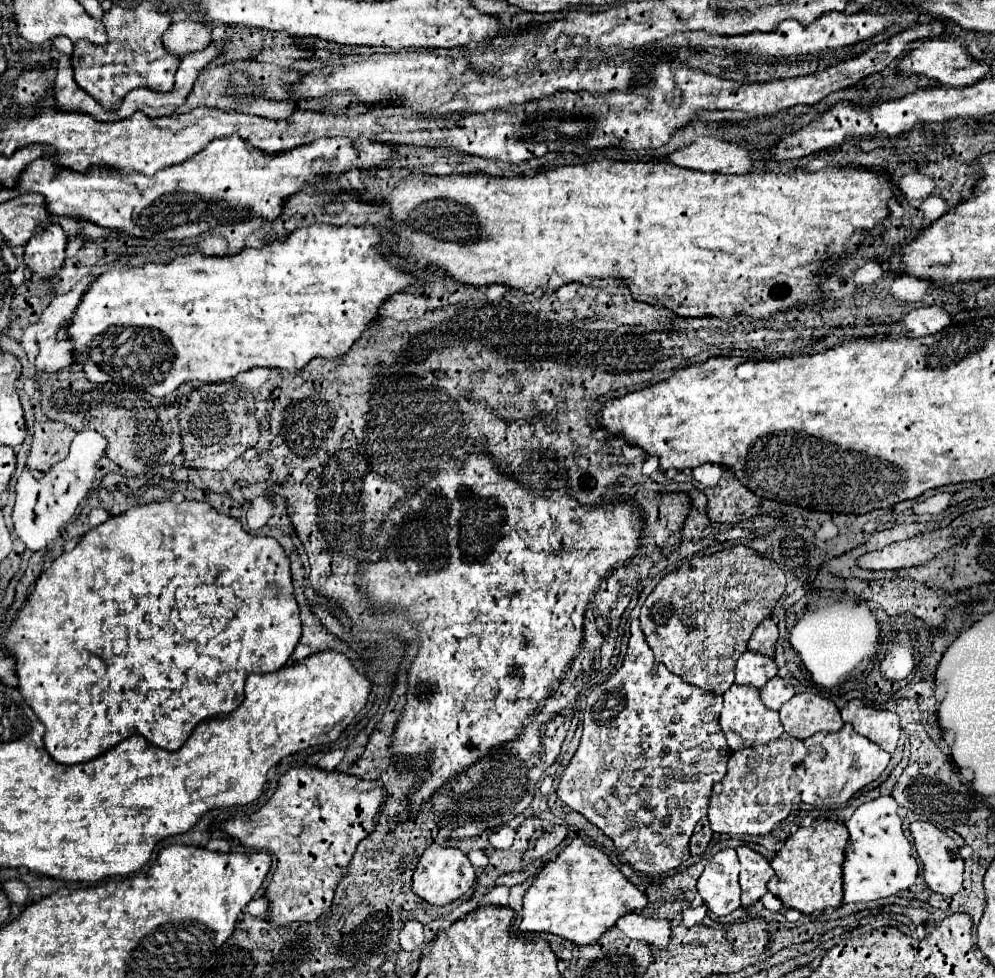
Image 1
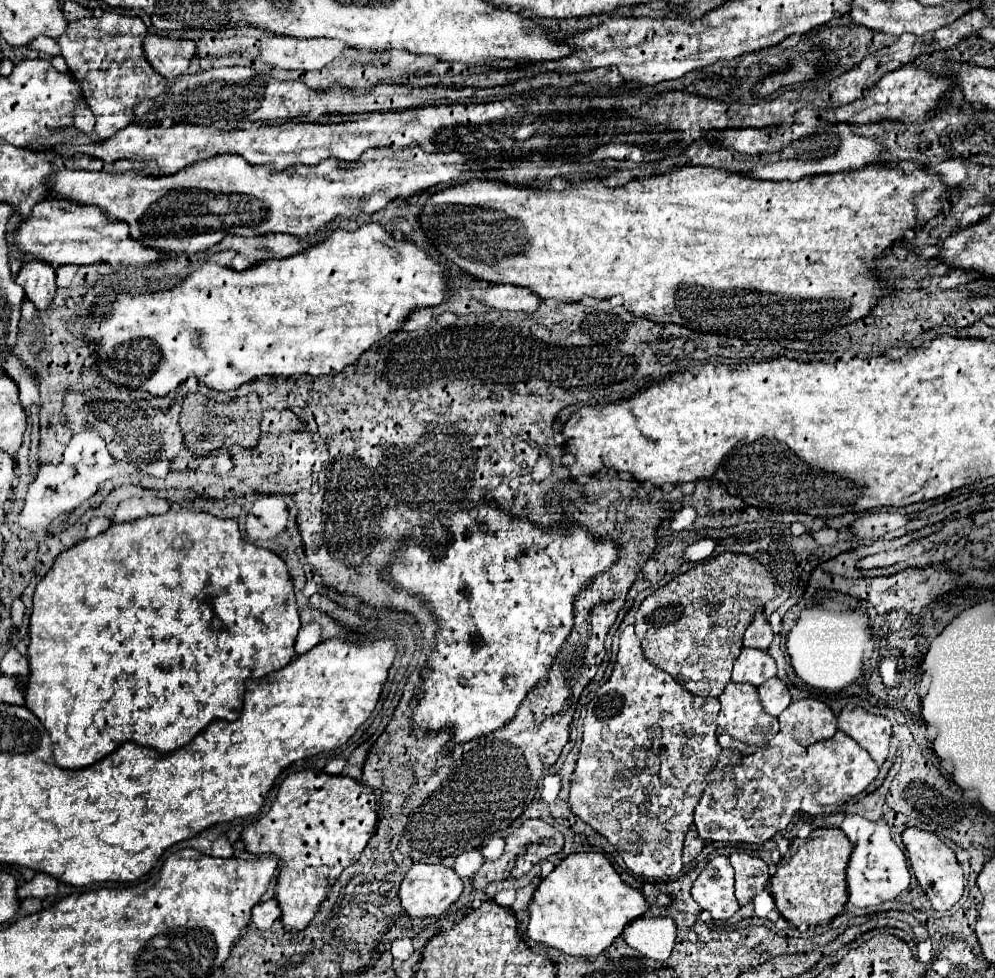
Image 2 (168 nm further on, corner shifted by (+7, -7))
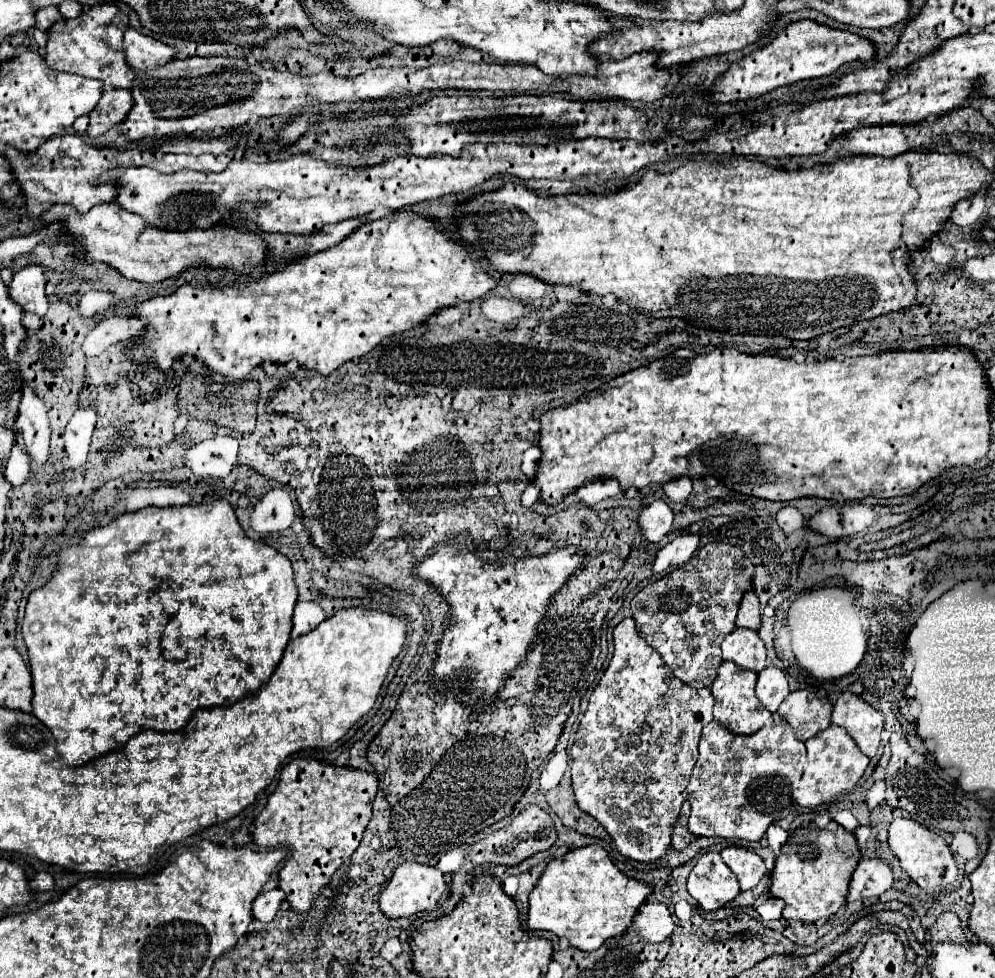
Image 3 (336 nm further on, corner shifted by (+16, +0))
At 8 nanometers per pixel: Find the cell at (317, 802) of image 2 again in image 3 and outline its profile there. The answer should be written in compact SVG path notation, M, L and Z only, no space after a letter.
M296 758L282 768L276 790L268 798L266 808L254 820L252 838L256 846L288 848L288 858L278 874L278 888L286 892L286 902L294 912L308 912L314 894L320 892L330 882L332 874L358 848L362 832L366 830L372 818L372 802L376 792L378 792L378 778L362 770L338 768L332 764L322 764L312 758Z

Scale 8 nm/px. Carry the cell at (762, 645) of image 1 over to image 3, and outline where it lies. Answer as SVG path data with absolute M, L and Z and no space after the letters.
M748 590L742 598L736 618L736 628L748 628L748 630L760 628L760 604L758 604L758 596L752 590Z

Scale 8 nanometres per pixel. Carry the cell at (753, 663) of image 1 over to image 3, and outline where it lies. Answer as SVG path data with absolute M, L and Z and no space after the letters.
M736 628L722 642L722 658L734 662L742 670L760 672L766 666L766 648L758 632Z

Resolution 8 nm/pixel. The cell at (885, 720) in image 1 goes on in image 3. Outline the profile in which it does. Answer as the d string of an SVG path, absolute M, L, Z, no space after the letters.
M844 692L832 710L832 724L842 726L868 758L874 758L884 728L882 714L852 692Z

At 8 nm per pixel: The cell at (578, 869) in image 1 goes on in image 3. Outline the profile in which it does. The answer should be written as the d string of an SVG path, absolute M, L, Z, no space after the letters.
M602 846L574 848L564 858L554 858L530 892L528 928L548 930L558 938L566 938L570 946L592 952L632 924L632 916L650 892L650 886L624 876Z

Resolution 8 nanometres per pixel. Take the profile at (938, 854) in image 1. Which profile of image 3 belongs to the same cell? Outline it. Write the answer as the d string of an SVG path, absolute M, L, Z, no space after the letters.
M896 818L890 828L888 828L888 844L890 850L894 852L894 856L900 860L902 870L930 896L938 898L944 890L948 890L950 886L956 884L956 876L958 876L958 868L956 862L952 858L952 852L948 848L948 844L944 842L942 836L938 836L936 832L924 828L922 824L908 820L908 818Z

